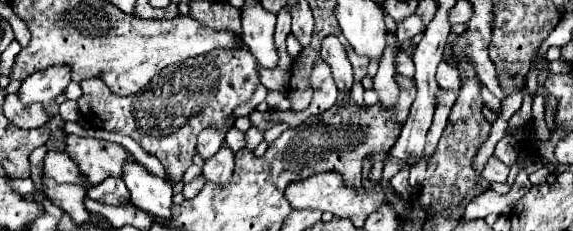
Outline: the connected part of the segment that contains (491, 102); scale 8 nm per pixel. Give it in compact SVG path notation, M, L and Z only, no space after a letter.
M481 84L481 98L483 98L483 104L489 108L489 110L495 110L495 112L501 112L501 100L491 96L489 88L485 84Z

